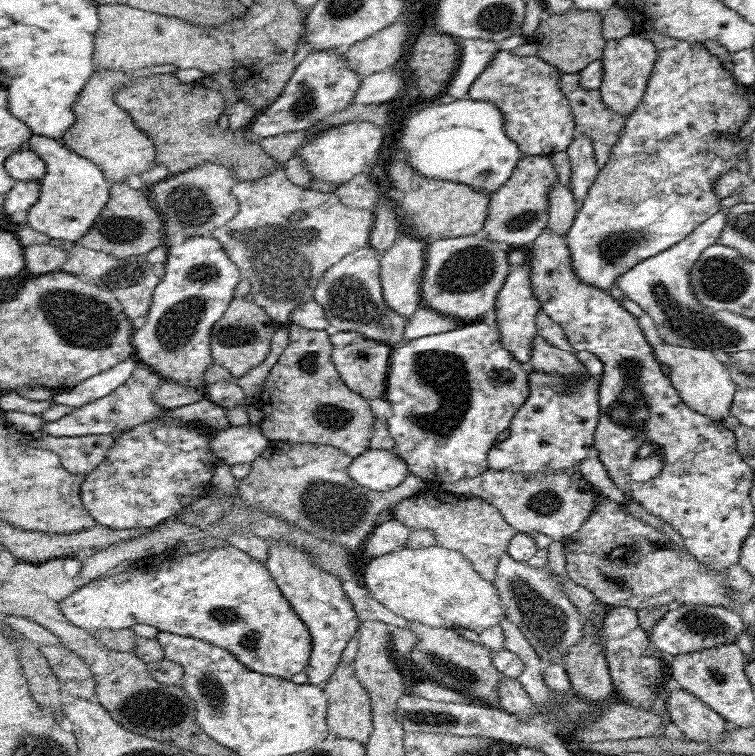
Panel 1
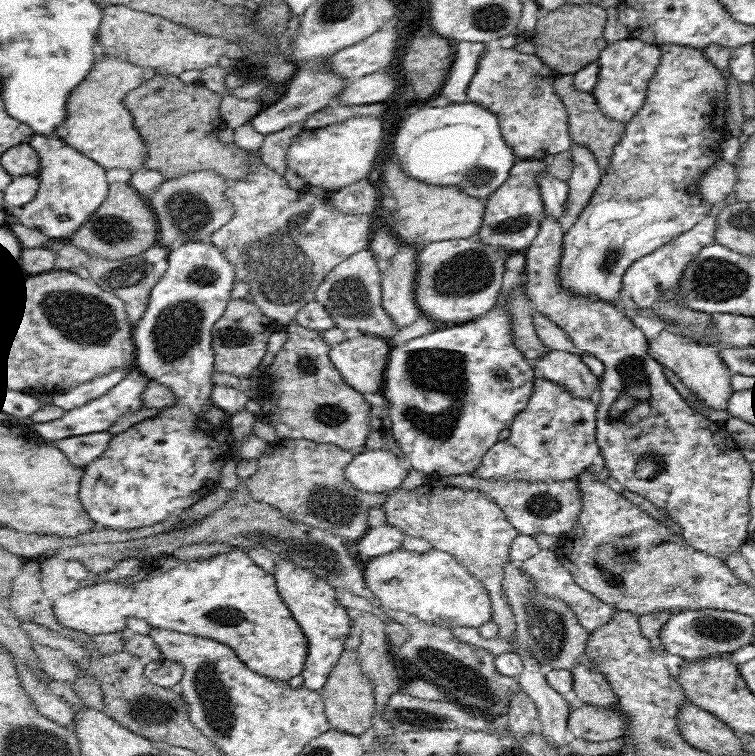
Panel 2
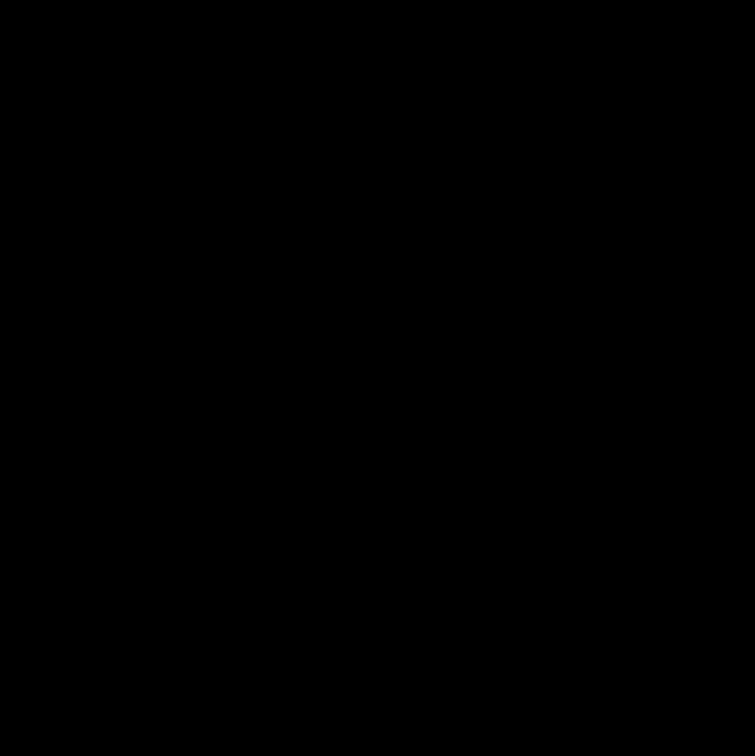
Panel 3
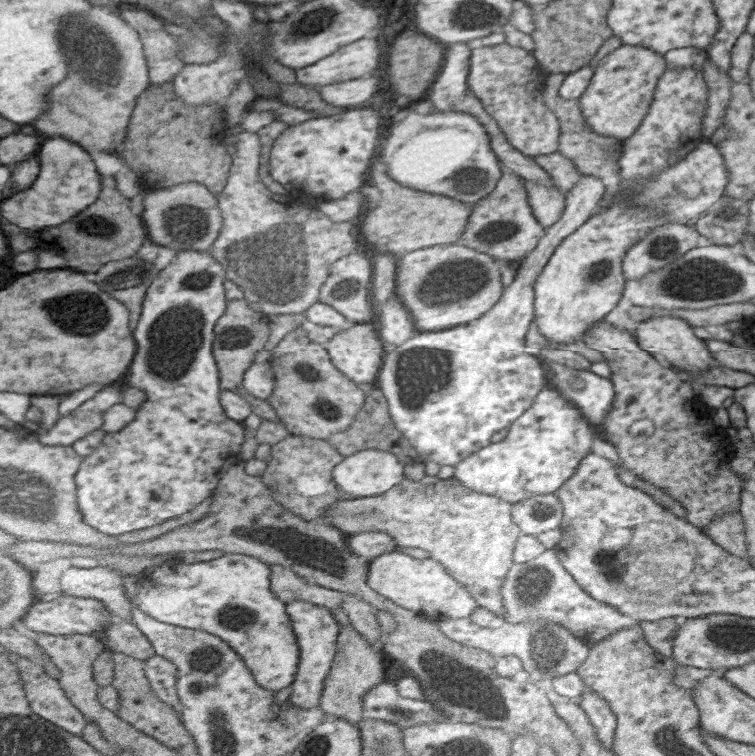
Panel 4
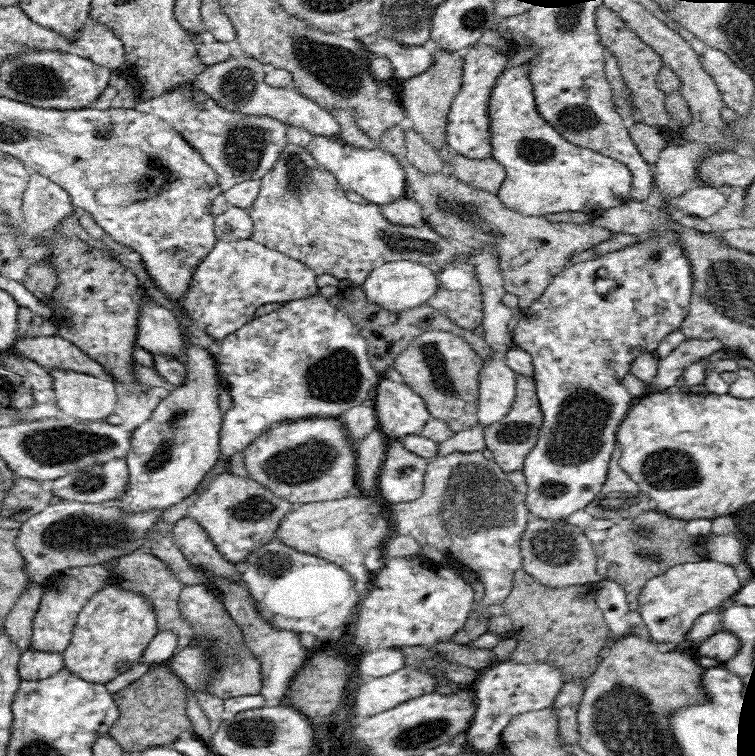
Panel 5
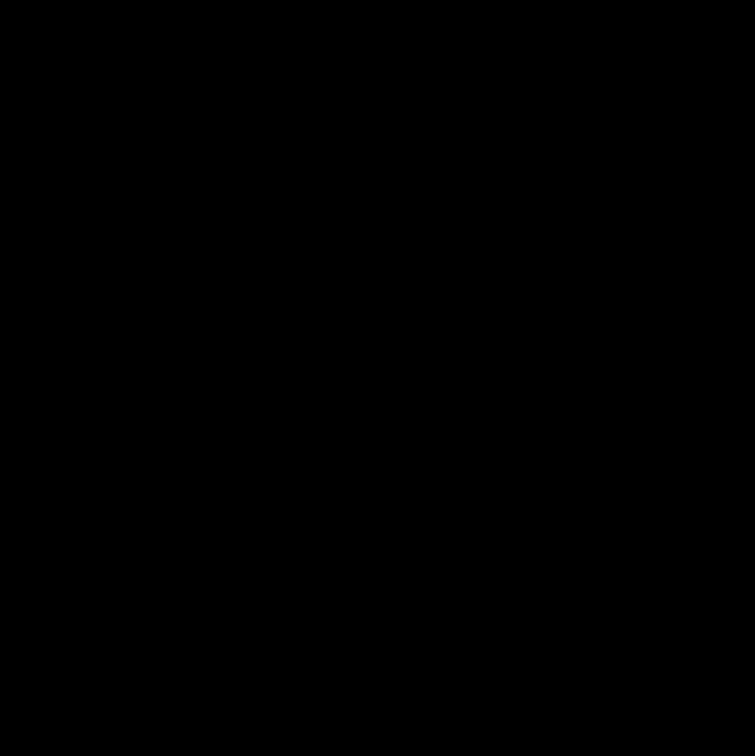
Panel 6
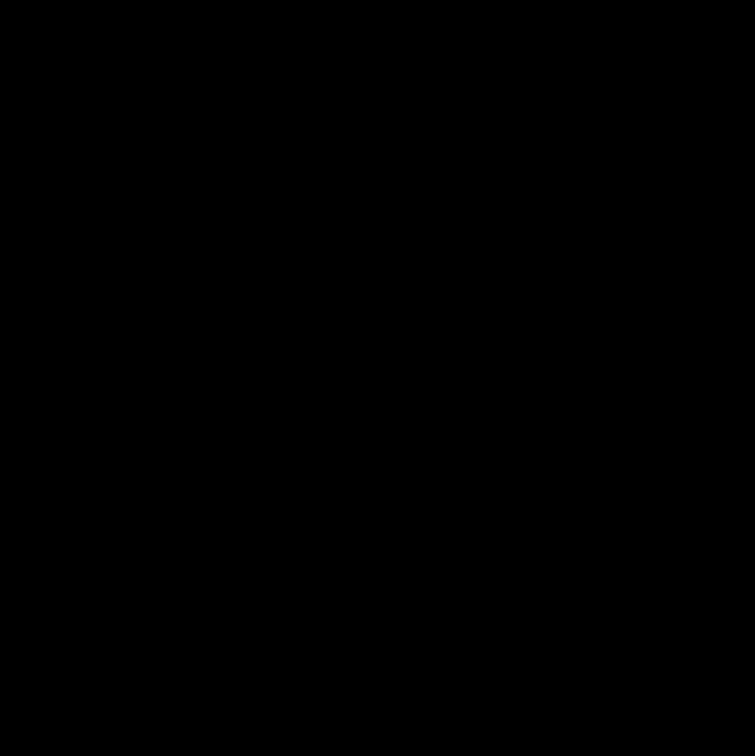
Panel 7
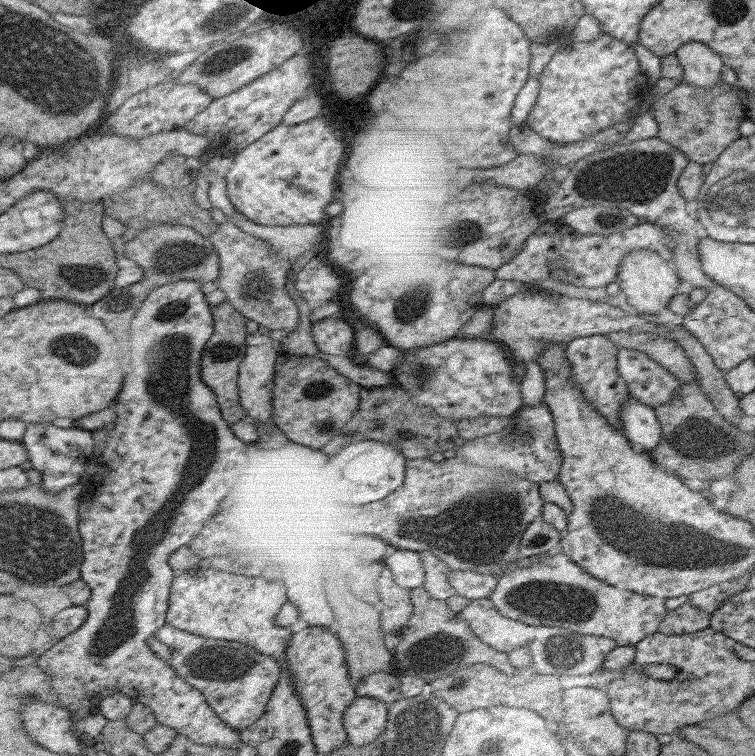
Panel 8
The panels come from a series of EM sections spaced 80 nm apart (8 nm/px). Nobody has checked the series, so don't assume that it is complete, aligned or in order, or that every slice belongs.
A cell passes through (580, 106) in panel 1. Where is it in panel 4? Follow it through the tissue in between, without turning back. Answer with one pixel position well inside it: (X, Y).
(594, 155)

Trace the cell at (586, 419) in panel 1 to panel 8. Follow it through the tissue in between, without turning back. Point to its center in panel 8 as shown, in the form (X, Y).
(528, 448)

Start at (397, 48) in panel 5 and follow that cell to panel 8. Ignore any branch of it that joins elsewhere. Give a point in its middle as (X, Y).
(386, 687)

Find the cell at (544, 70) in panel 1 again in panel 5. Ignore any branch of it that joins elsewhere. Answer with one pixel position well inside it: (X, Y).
(239, 673)

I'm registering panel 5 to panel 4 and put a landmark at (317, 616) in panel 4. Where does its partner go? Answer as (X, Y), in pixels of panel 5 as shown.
(460, 147)

